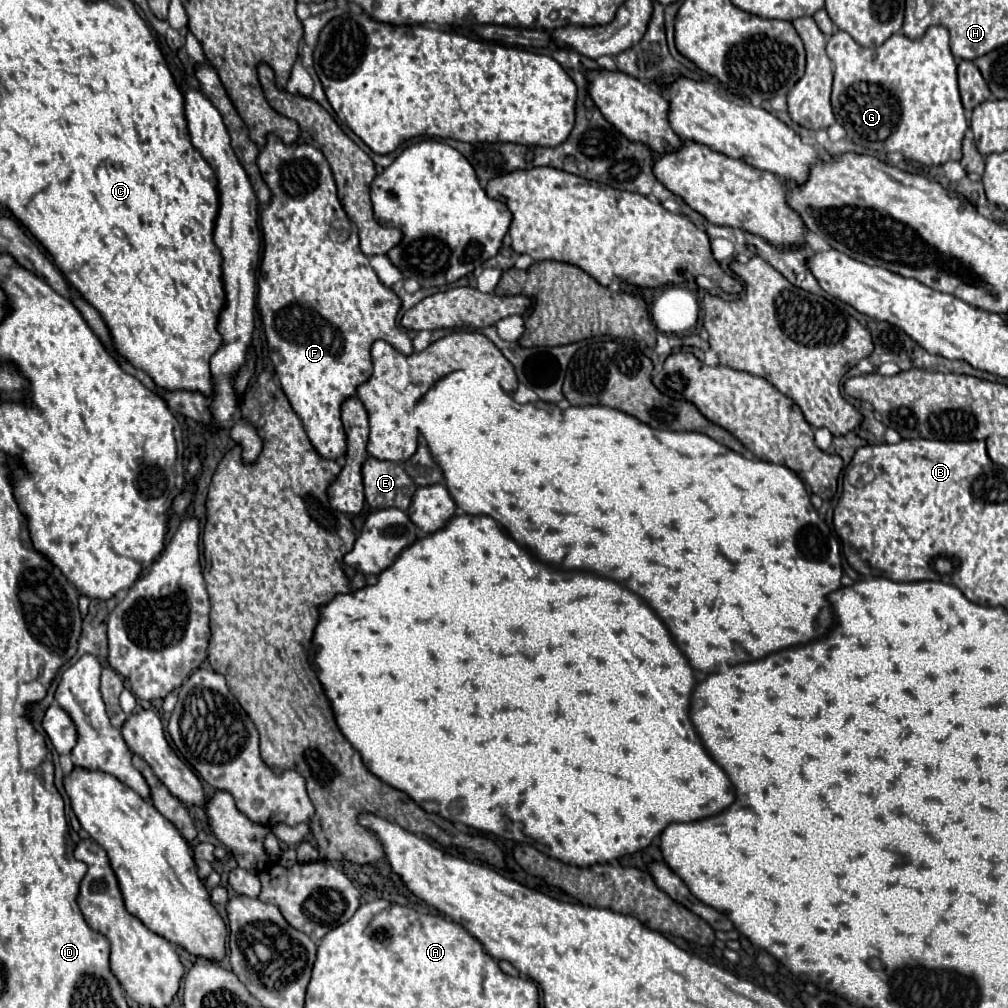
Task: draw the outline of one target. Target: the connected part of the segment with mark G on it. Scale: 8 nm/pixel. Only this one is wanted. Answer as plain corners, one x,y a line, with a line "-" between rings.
930,27
922,39
908,39
904,33
894,33
880,47
862,47
848,33
836,31
826,45
826,53
834,63
832,109
836,121
846,129
848,141
854,145
884,153
896,151
906,159
922,165
944,165
946,161
962,159
962,139
969,128
960,103
956,61
950,51
950,35
944,27

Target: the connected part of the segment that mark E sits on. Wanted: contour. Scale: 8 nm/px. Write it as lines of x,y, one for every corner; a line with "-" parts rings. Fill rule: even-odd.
368,457
362,465
362,483
366,503
372,509
398,507
402,511
408,511
412,495
416,491
416,483
412,483
402,465
374,457

